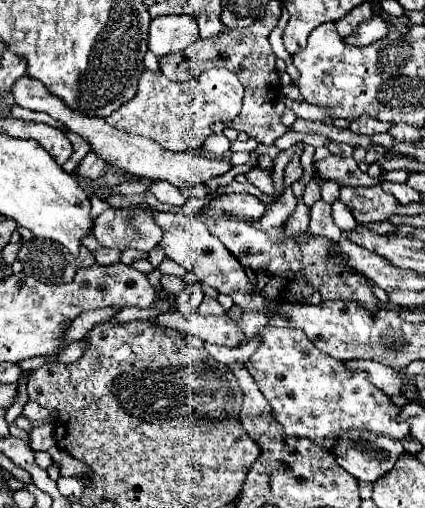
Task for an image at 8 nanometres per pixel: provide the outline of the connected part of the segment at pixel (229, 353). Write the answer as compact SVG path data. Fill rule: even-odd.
M255 336L248 344L239 345L238 348L224 348L224 346L212 346L206 344L206 350L222 364L230 364L230 362L240 362L244 364L244 358L250 357L262 344L262 340Z

